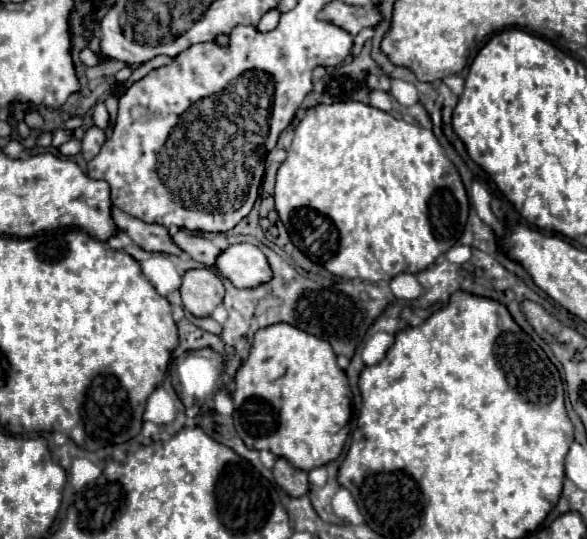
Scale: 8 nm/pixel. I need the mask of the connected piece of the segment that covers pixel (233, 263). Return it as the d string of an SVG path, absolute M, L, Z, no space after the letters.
M234 244L226 248L218 256L216 268L236 288L256 288L272 280L268 260L254 244Z

